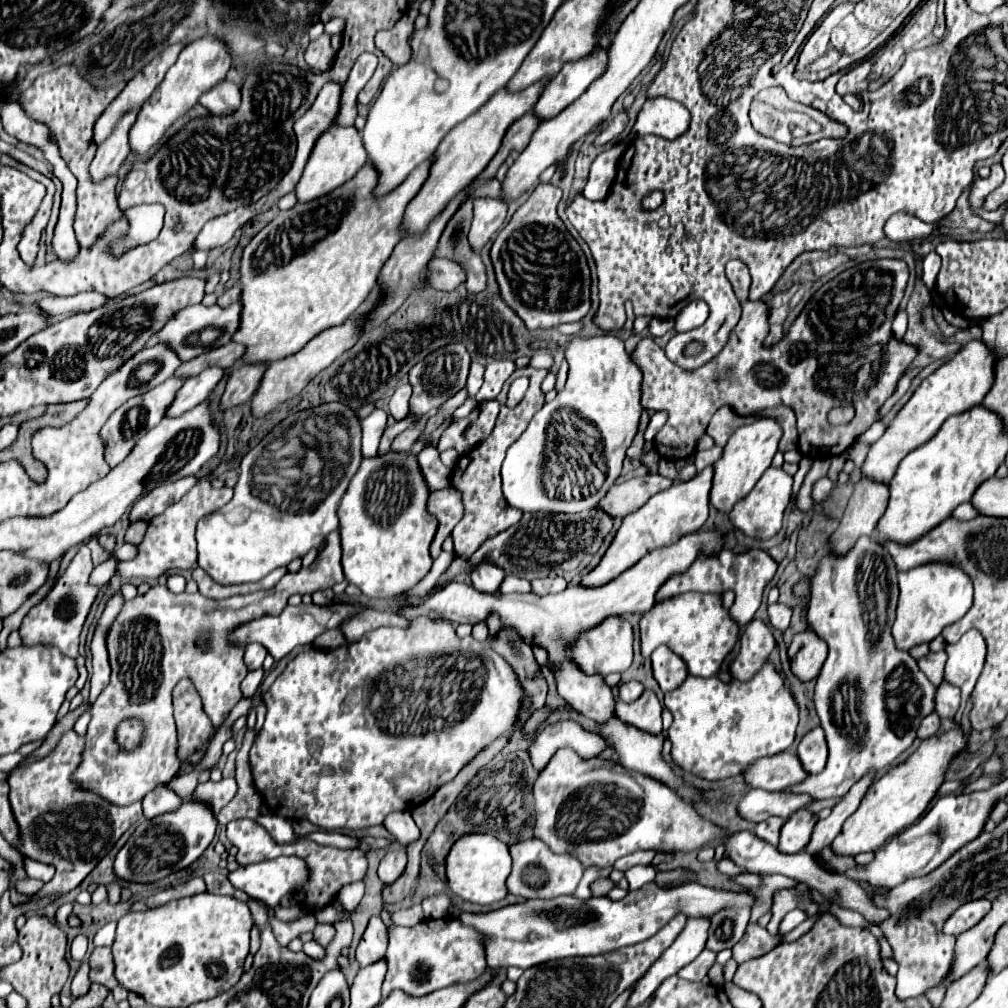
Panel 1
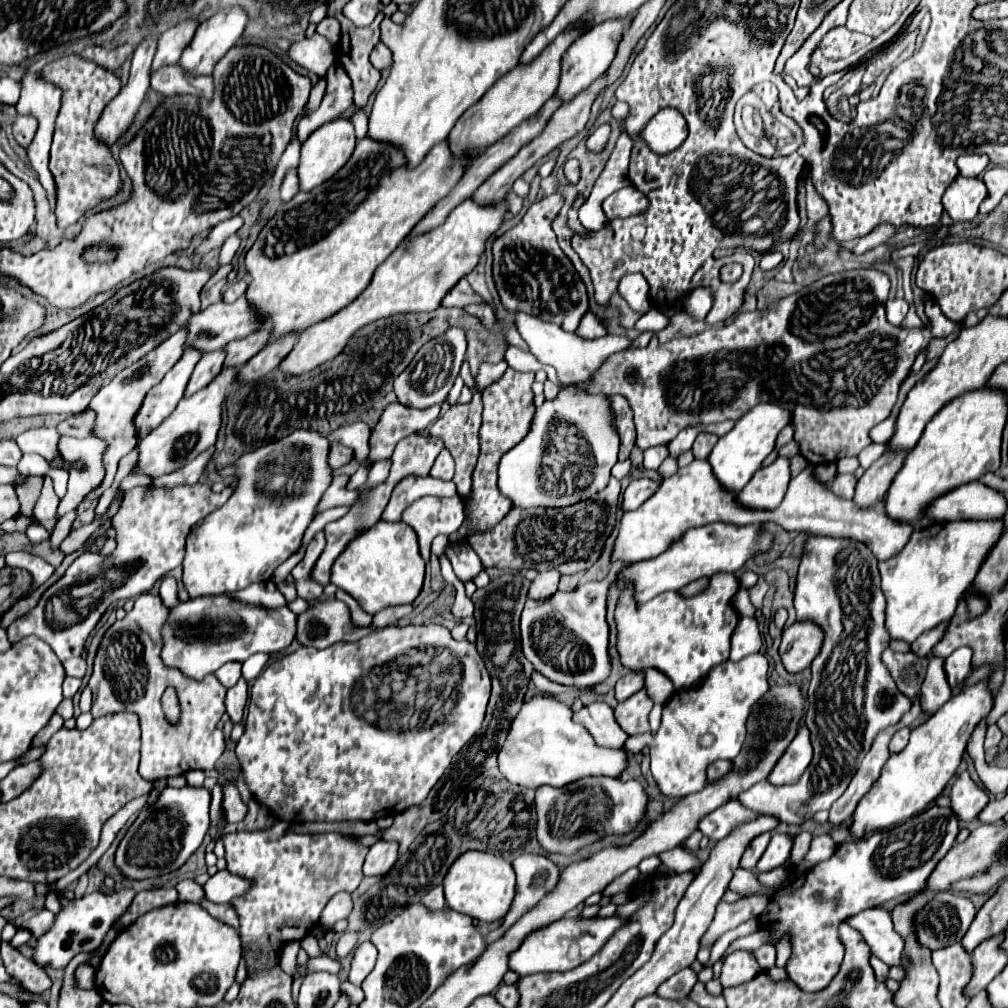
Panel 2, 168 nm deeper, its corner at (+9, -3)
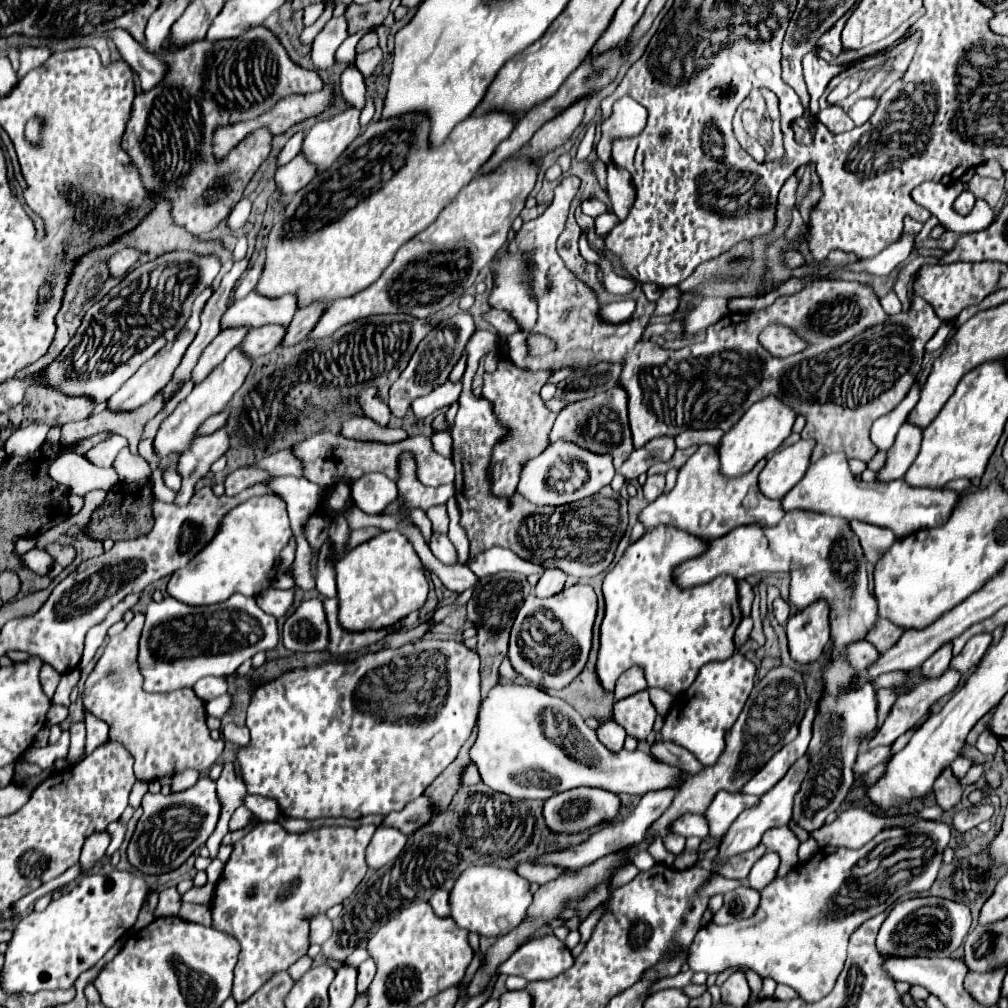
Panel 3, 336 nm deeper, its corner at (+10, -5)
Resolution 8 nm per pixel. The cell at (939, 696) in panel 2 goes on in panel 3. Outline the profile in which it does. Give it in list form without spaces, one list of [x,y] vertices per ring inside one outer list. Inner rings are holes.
[[[944,644],[942,648],[938,648],[938,652],[934,652],[922,664],[922,676],[924,678],[938,678],[940,674],[944,674],[948,670],[950,660],[952,660],[952,644]]]

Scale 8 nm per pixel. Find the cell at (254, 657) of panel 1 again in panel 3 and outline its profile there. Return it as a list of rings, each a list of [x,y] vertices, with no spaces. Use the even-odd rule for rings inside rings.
[[[206,676],[202,680],[198,680],[198,684],[192,686],[192,690],[196,692],[196,696],[200,696],[200,700],[212,700],[216,696],[222,696],[226,692],[226,678],[216,678],[216,676]]]

